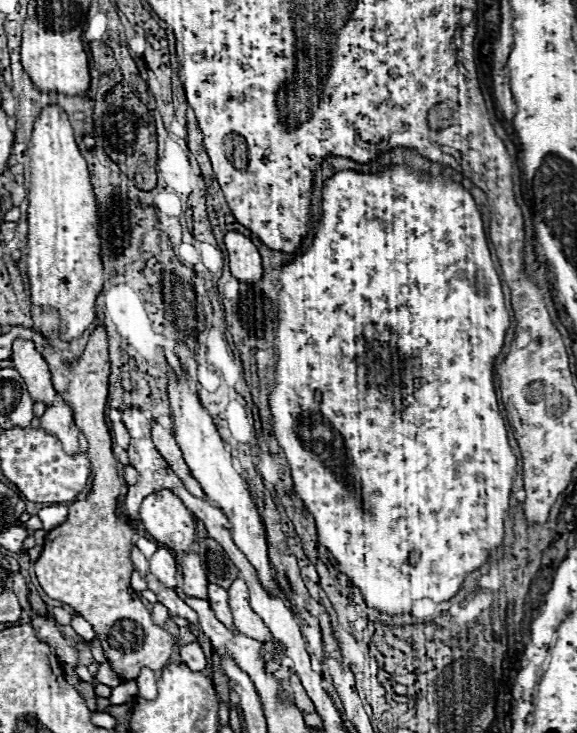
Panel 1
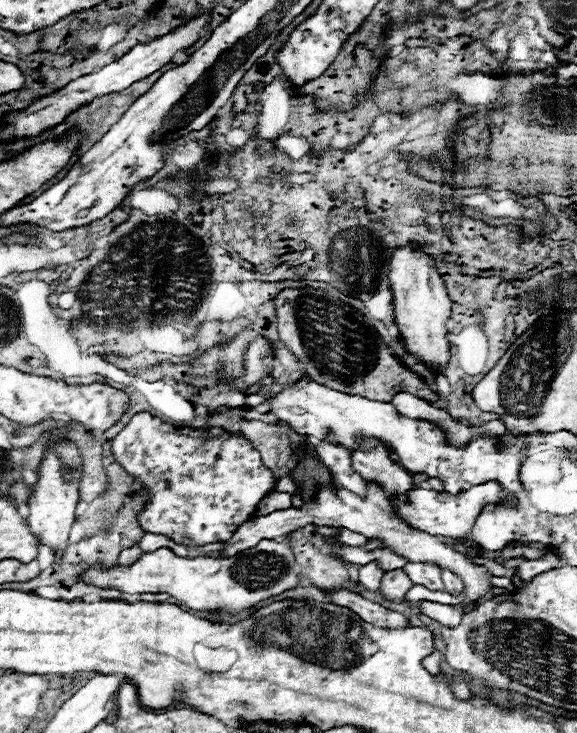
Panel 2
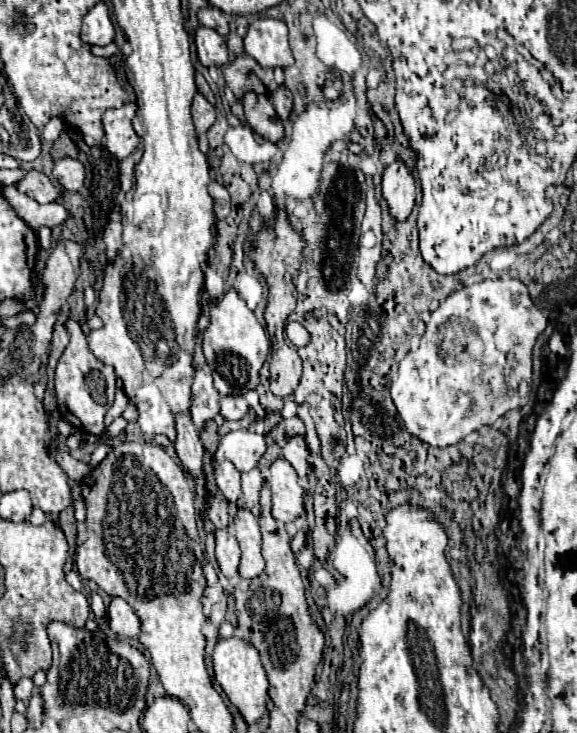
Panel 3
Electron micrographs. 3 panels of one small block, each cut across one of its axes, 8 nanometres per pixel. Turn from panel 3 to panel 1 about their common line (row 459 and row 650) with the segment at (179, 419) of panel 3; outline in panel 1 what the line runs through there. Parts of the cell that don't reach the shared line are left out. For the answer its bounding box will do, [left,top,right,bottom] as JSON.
[180,642,206,670]

